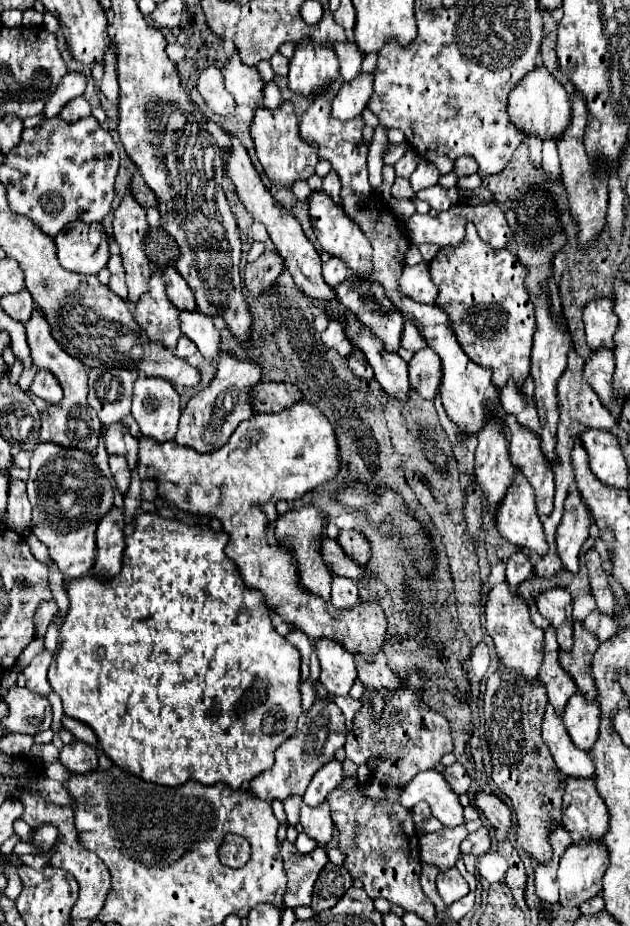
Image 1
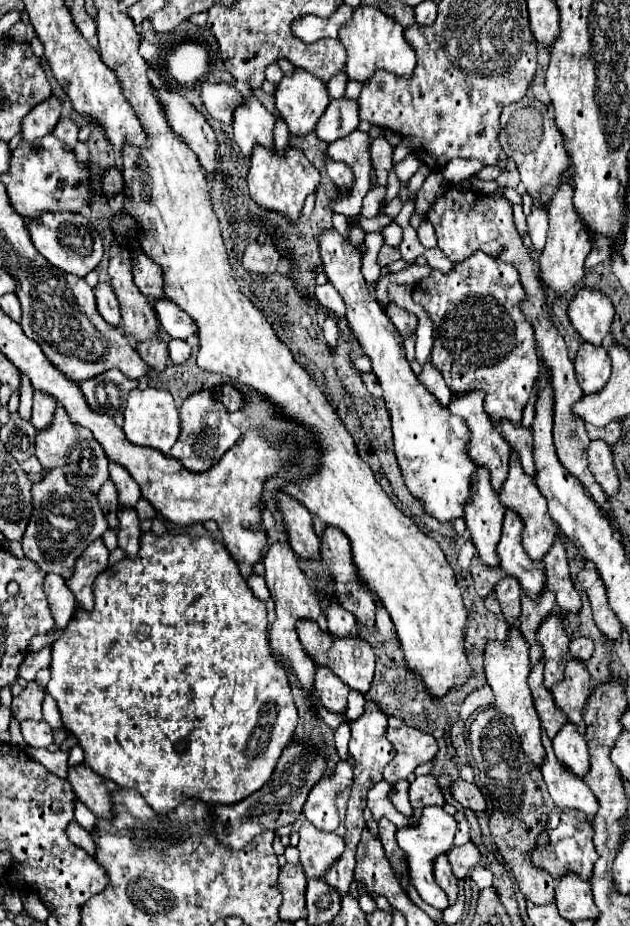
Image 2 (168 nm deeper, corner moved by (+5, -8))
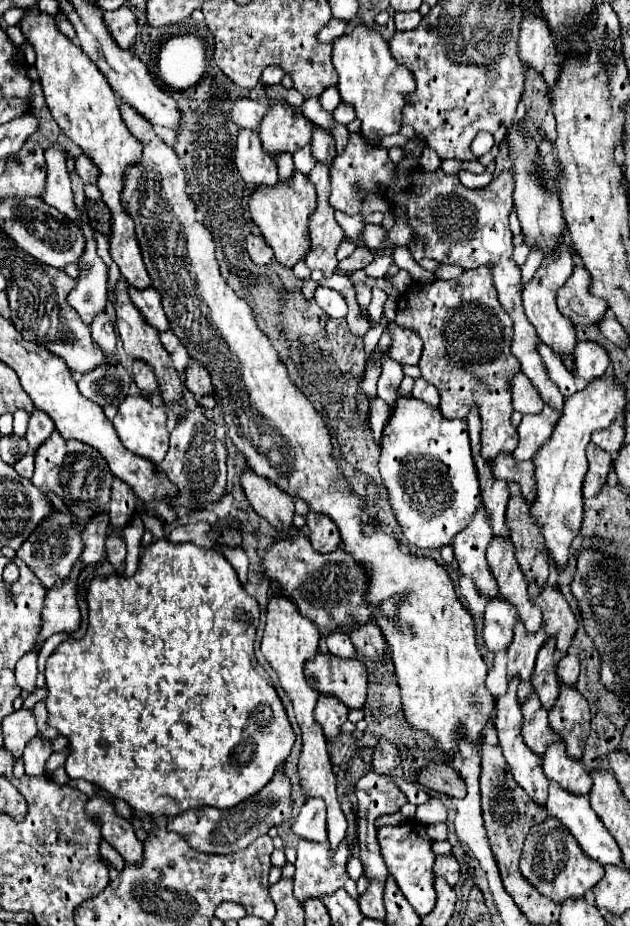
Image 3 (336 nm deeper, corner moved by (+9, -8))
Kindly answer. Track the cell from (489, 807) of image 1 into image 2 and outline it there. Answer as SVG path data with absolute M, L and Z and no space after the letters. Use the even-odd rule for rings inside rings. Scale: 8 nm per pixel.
M456 779L454 783L450 783L450 793L462 807L472 809L474 813L484 813L486 811L486 801L484 801L480 789L476 787L476 783Z

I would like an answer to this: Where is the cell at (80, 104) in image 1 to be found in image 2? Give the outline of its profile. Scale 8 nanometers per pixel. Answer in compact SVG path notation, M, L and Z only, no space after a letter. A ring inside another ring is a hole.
M62 119L62 121L58 121L58 125L54 127L52 133L66 145L68 151L74 149L74 145L76 145L76 141L78 141L78 127L76 127L76 123L74 123L72 119Z

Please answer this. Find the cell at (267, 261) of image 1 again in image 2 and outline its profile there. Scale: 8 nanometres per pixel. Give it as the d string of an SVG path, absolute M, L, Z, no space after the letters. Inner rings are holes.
M250 243L244 251L244 267L246 271L254 271L254 273L274 273L278 267L278 259L280 253L272 243Z

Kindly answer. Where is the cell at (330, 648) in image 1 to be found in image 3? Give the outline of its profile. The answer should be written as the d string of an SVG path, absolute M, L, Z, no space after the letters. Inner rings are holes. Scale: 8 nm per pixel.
M320 695L314 715L316 715L316 721L324 729L324 735L332 739L340 733L340 725L348 717L348 707L342 707L342 703L338 703L338 699L330 699L328 695Z

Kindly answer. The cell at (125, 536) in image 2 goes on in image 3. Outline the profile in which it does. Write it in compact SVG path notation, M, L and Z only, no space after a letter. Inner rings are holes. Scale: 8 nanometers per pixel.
M112 533L106 539L106 553L108 553L108 561L116 567L116 571L122 575L124 571L124 559L126 559L126 545L124 539L116 533Z

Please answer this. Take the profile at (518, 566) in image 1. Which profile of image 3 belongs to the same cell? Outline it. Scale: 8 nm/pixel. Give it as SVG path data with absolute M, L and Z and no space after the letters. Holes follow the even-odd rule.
M500 595L494 599L488 599L486 613L484 613L484 641L490 651L500 651L508 649L512 643L512 629L516 623L518 615L514 615L514 607L506 603Z

